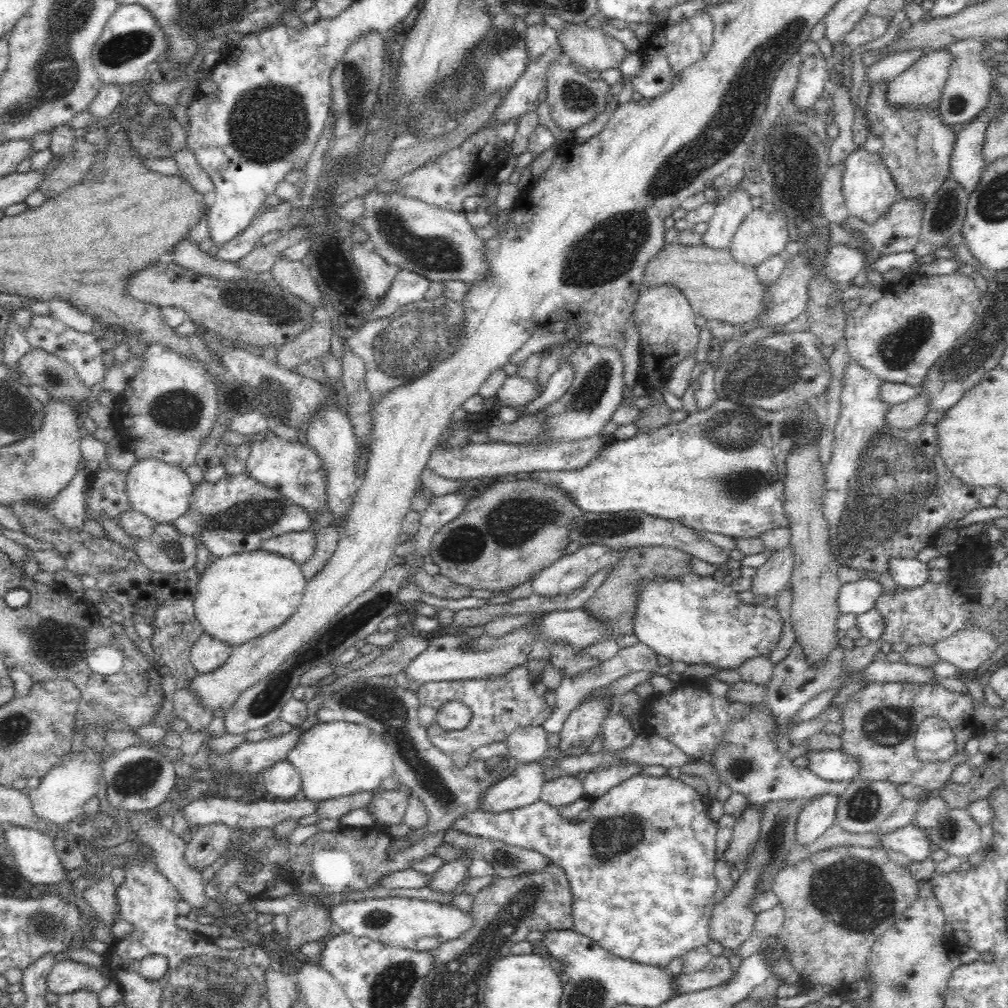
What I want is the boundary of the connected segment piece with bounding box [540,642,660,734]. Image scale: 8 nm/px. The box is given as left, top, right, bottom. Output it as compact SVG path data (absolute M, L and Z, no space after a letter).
M638 642L633 646L621 648L616 656L599 662L598 666L594 666L594 668L582 670L582 672L576 674L576 676L562 676L560 685L554 690L555 706L551 708L549 716L540 724L542 729L546 731L546 734L559 734L568 715L579 706L589 693L597 688L602 688L603 686L617 681L619 678L622 678L622 676L630 674L630 672L640 672L640 670L650 672L654 669L658 670L660 668L658 655L659 654L656 654L652 648Z

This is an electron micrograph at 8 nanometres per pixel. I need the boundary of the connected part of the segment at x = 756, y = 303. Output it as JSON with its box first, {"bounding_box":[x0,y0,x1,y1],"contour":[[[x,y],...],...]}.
{"bounding_box":[640,244,766,326],"contour":[[[666,244],[642,272],[640,286],[648,290],[658,285],[672,285],[684,293],[696,316],[703,316],[706,321],[712,319],[734,326],[754,320],[762,310],[762,298],[766,285],[756,277],[754,267],[736,263],[728,248],[714,249],[706,245]]]}

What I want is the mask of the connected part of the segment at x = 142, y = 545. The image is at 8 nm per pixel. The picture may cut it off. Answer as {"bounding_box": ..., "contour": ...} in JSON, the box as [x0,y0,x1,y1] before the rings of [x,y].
{"bounding_box":[136,523,198,574],"contour":[[[166,523],[158,525],[149,539],[136,539],[136,555],[153,572],[176,574],[196,565],[198,544],[194,537],[182,537]]]}

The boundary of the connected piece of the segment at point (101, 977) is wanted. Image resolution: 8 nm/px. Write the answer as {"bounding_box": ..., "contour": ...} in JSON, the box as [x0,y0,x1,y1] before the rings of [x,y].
{"bounding_box":[46,959,111,996],"contour":[[[68,959],[58,961],[52,968],[46,980],[46,990],[58,996],[80,990],[80,988],[99,993],[111,980],[104,969],[93,968]]]}

